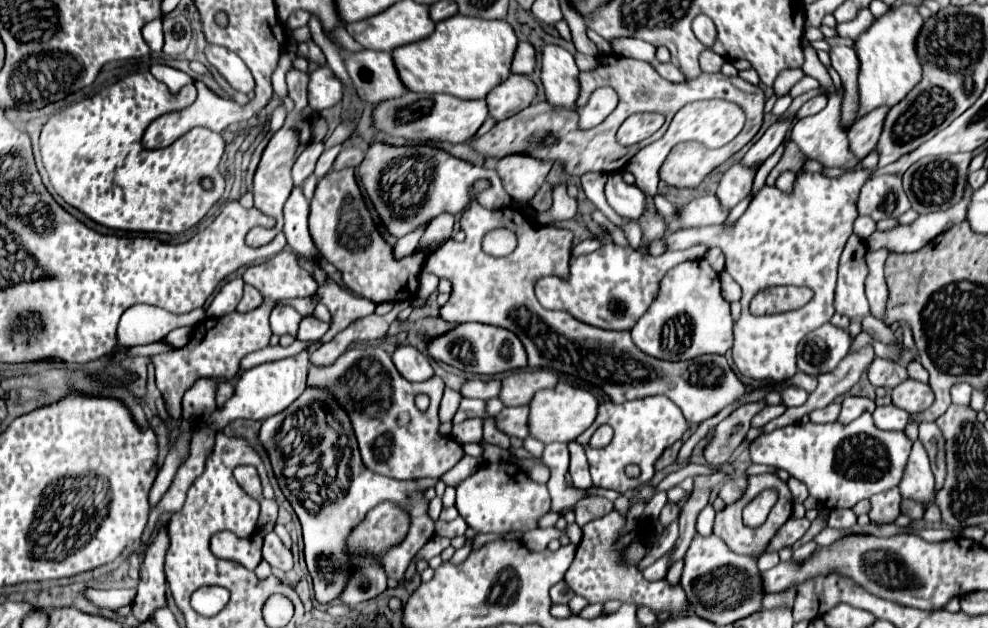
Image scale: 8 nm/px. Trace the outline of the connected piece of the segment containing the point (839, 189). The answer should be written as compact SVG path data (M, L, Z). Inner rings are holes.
M857 166L857 170L847 172L839 178L827 178L823 174L811 174L803 172L793 182L793 192L781 192L777 186L763 186L757 196L751 200L749 208L743 212L743 216L735 224L719 224L719 226L703 226L703 228L683 228L669 232L665 236L669 250L685 250L697 244L705 244L707 248L721 248L727 262L729 262L729 274L733 280L743 288L741 296L741 318L733 326L733 362L739 370L739 374L751 382L779 382L785 378L791 378L797 372L795 366L795 348L799 340L819 328L821 324L827 324L833 316L833 298L835 298L835 282L837 282L837 264L841 250L847 242L847 238L853 234L853 222L859 216L857 214L857 198L861 186L869 180L873 170ZM767 286L807 286L813 290L813 298L807 302L807 306L791 312L781 312L775 316L751 316L749 314L749 302L751 298L767 288Z

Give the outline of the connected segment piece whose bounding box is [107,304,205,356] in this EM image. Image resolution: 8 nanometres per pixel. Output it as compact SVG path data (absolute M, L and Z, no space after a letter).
M135 304L127 308L121 316L117 328L117 344L107 356L111 356L117 346L135 346L135 344L151 344L163 340L171 330L179 326L195 326L205 318L205 310L197 308L189 314L171 314L163 308L155 308L149 304Z

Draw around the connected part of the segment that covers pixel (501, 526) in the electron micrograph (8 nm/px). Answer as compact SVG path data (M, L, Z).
M485 462L475 474L459 482L455 490L457 490L455 508L459 510L467 526L471 526L475 532L481 534L533 530L537 528L537 518L551 510L551 496L547 492L547 486L533 482L511 462L499 462L499 464Z

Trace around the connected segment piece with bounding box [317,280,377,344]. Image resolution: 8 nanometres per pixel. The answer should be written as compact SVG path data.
M329 280L325 286L319 288L317 300L323 302L329 308L329 312L331 312L331 328L327 330L327 334L321 340L317 340L321 344L333 340L335 334L339 334L341 330L345 330L357 318L373 314L375 306L377 306L375 302L371 302L367 298L351 294L345 288L339 288L333 280Z

